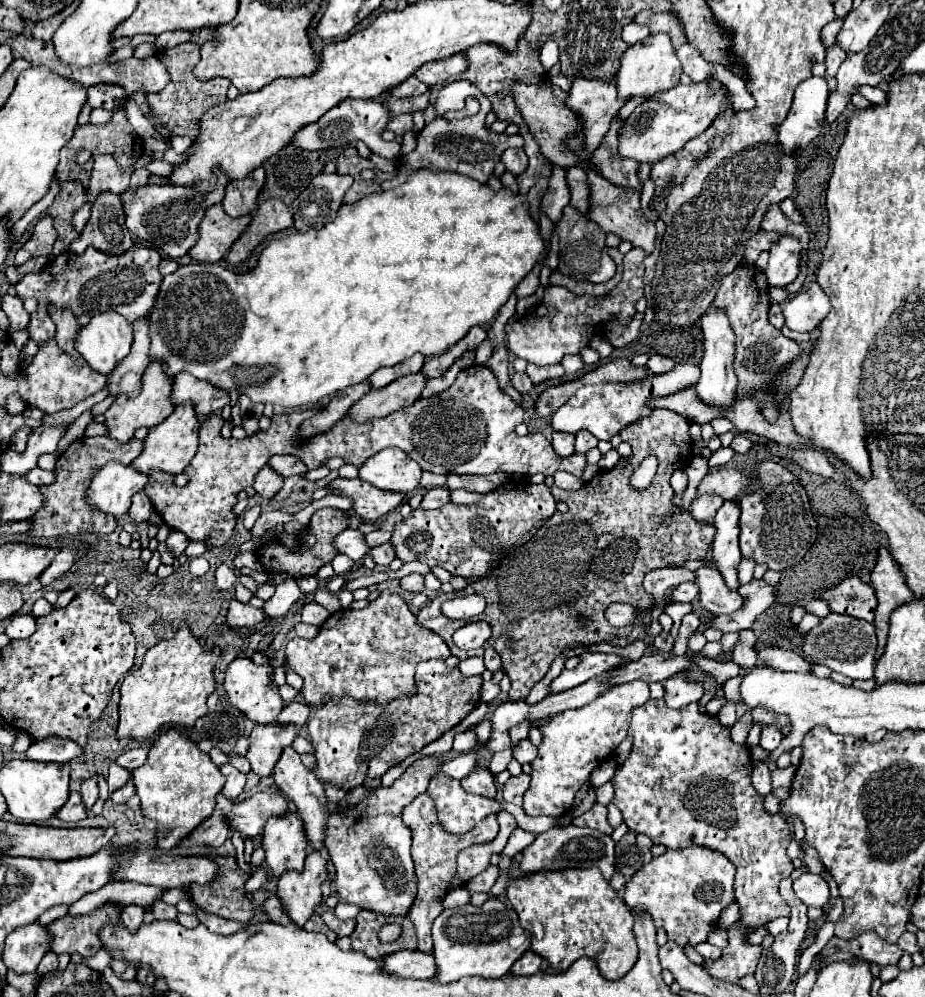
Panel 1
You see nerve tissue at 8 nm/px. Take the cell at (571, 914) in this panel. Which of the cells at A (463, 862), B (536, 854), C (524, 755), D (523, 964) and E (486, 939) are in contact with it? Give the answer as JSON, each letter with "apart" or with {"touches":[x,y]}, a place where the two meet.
{"A":"apart","B":{"touches":[571,868]},"C":"apart","D":{"touches":[536,953]},"E":{"touches":[519,922]}}

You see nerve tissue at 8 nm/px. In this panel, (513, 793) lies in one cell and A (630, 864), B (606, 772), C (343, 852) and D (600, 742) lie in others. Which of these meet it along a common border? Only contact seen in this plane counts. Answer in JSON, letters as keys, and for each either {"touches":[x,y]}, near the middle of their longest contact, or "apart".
{"A":"apart","B":"apart","C":"apart","D":{"touches":[526,790]}}

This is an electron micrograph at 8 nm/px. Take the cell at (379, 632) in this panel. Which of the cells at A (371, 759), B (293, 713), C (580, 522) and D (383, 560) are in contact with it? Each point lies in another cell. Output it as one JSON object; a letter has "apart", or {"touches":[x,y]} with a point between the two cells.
{"A":{"touches":[388,701]},"B":{"touches":[305,703]},"C":{"touches":[434,632]},"D":"apart"}

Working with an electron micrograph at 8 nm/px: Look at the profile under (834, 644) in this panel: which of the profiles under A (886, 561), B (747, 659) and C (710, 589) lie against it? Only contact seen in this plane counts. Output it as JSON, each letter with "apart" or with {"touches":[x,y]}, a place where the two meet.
{"A":{"touches":[876,640]},"B":"apart","C":"apart"}

